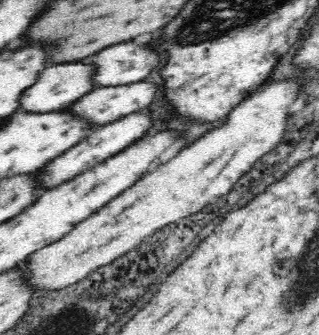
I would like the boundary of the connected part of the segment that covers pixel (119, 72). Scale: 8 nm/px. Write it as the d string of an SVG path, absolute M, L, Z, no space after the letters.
M123 42L84 58L81 62L93 65L91 83L95 88L116 87L142 81L161 60L159 53L147 46Z

